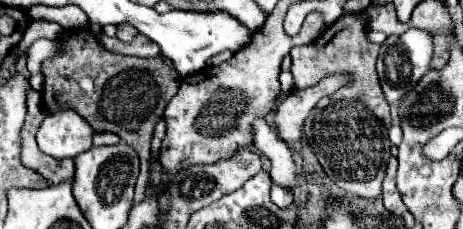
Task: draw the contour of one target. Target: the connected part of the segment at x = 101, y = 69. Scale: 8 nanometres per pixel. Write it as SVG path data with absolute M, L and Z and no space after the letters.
M72 32L62 36L62 52L58 56L46 59L42 63L44 72L44 88L42 88L42 110L46 114L54 114L58 110L76 110L96 132L114 132L128 146L132 146L140 156L140 176L136 180L134 204L144 200L146 182L150 178L150 140L154 134L156 122L162 118L166 104L178 92L178 72L170 66L168 58L132 58L108 52L100 46L100 42L90 32Z

